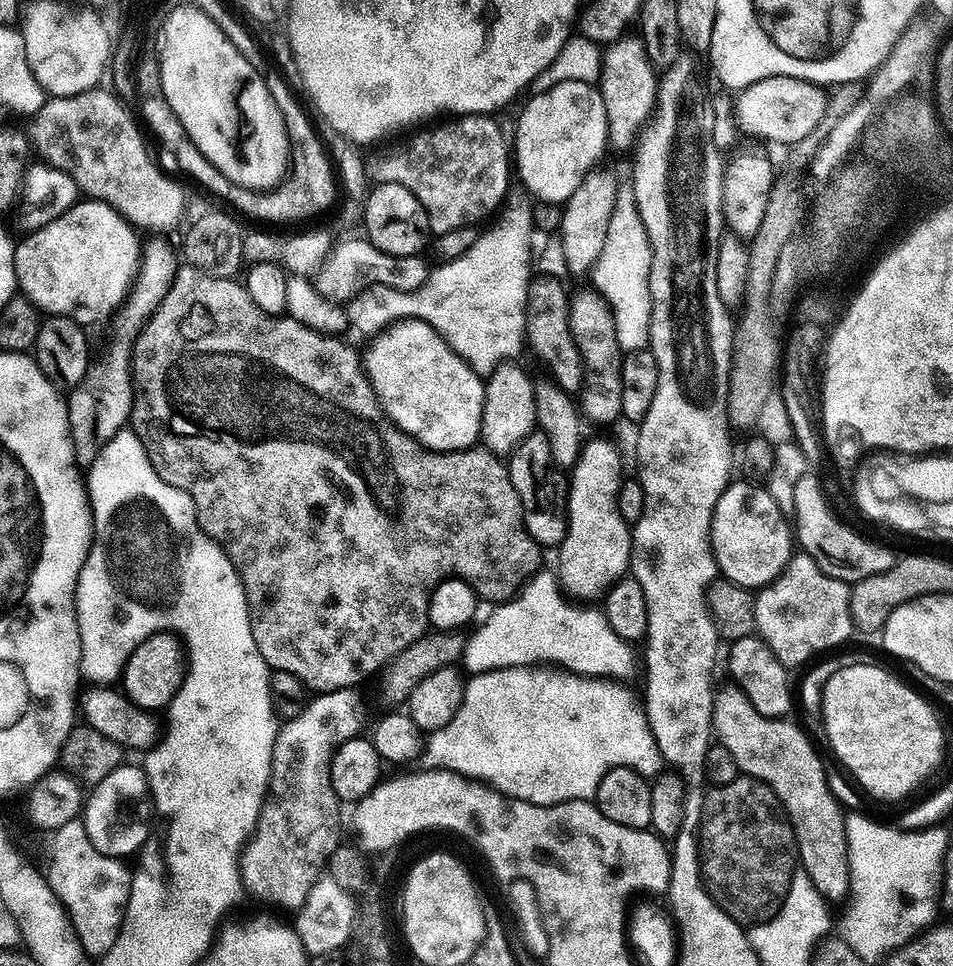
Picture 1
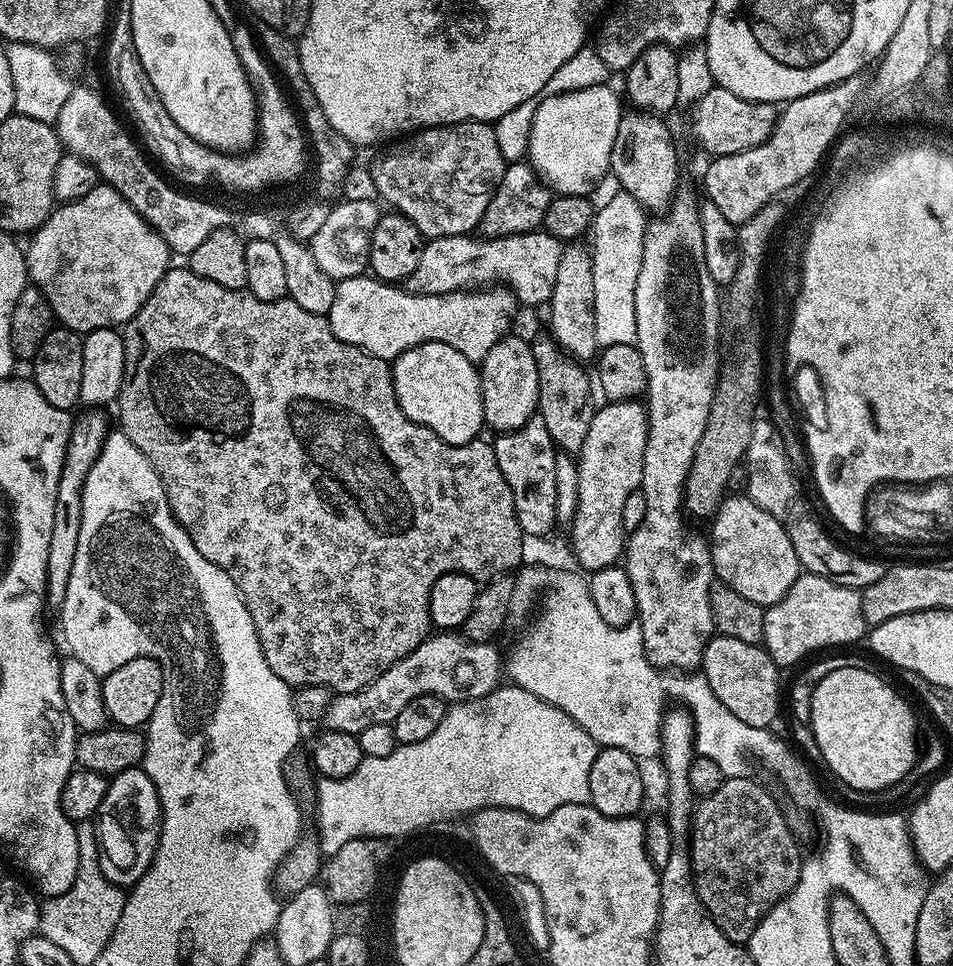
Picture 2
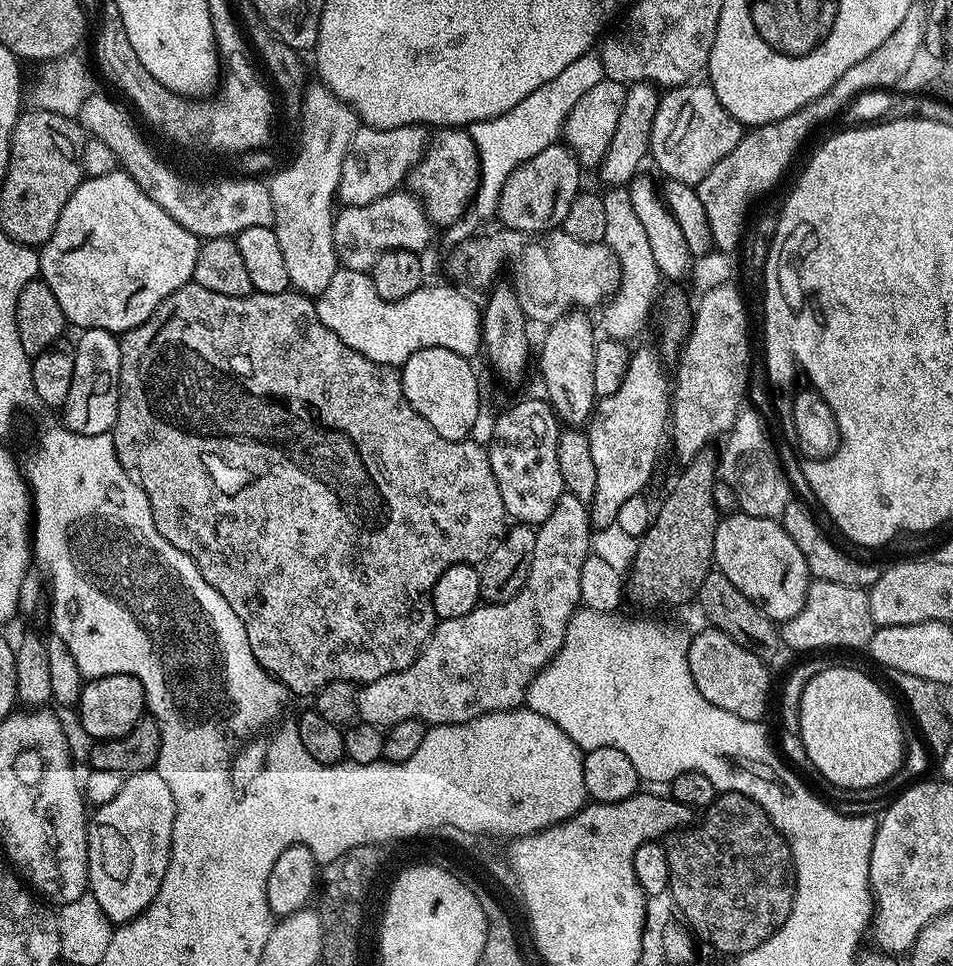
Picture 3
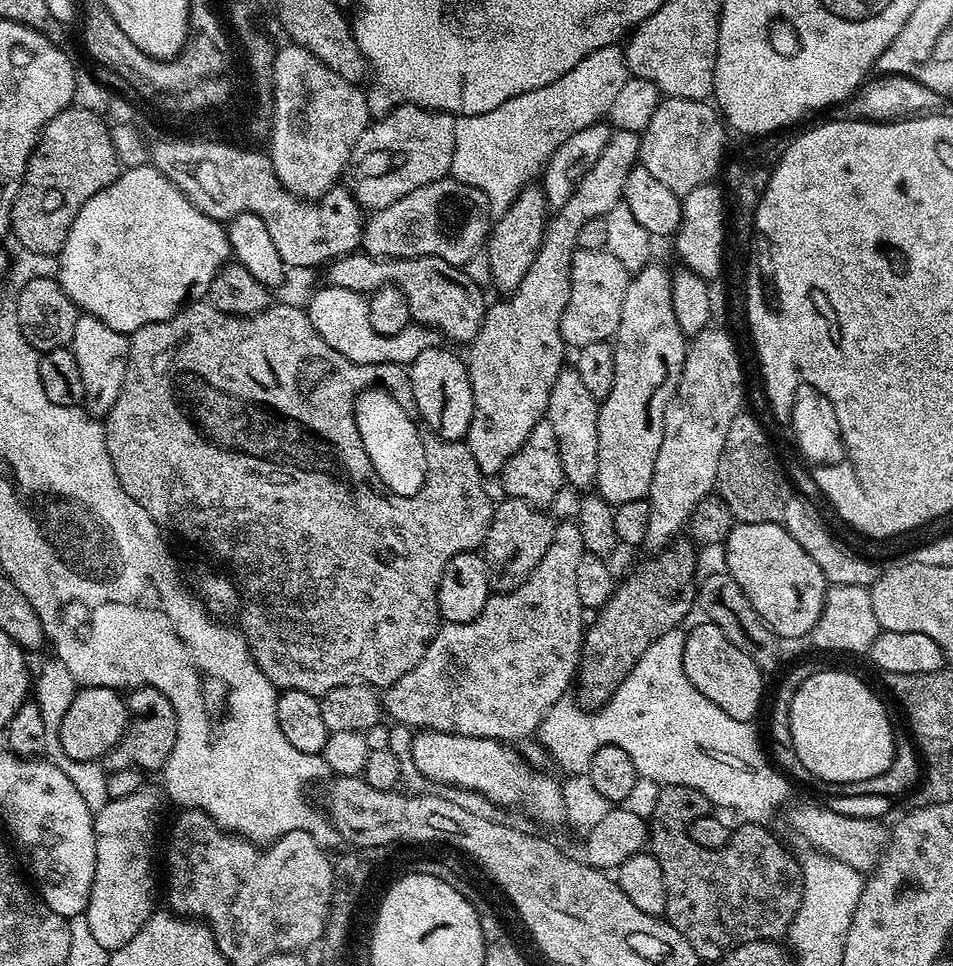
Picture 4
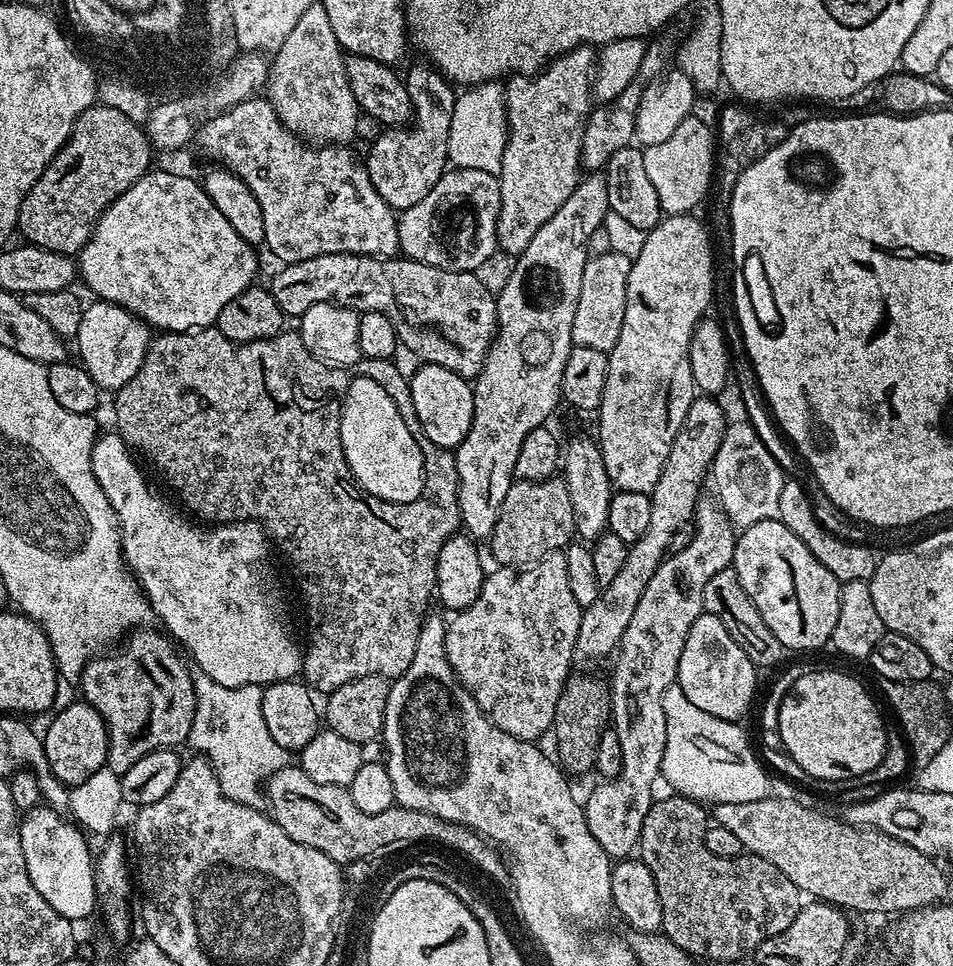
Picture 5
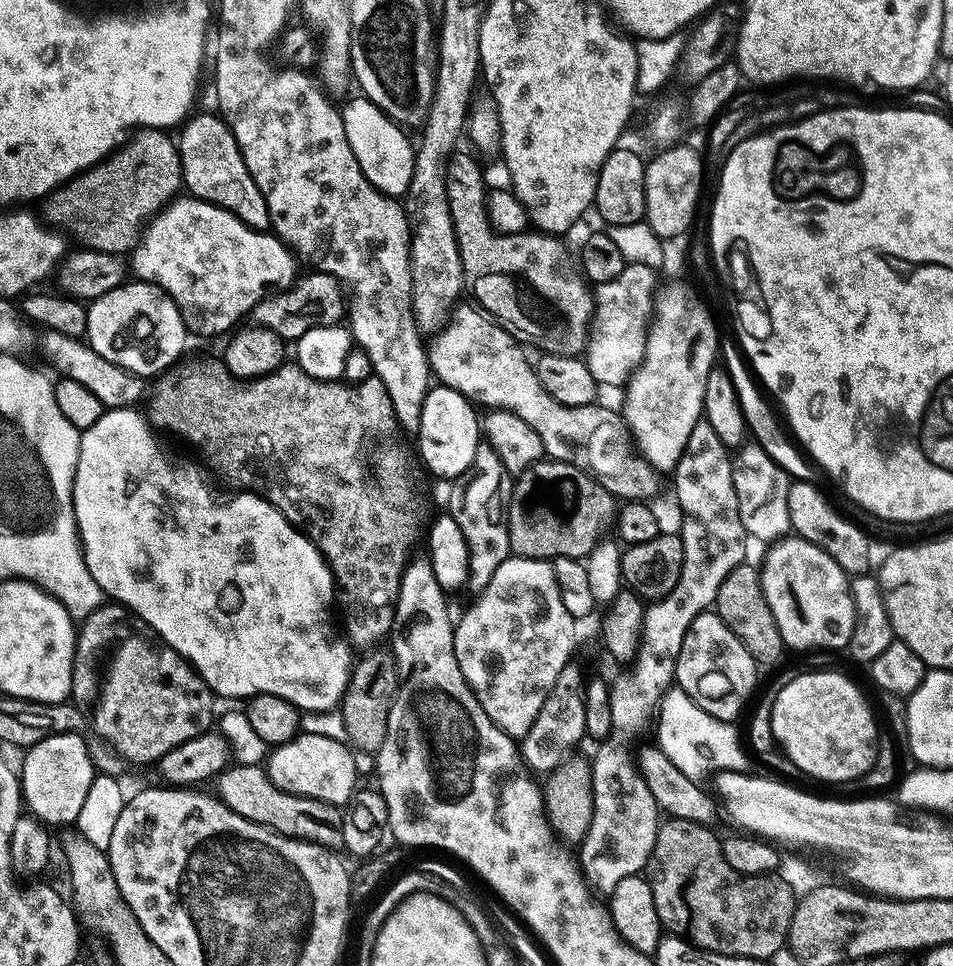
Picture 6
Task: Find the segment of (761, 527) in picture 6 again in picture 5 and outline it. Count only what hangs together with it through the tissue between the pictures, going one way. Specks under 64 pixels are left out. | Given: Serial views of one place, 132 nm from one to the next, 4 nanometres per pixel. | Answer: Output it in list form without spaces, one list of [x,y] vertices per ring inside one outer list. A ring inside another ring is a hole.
[[[741,418],[737,424],[729,423],[725,427],[722,442],[712,459],[710,482],[716,486],[714,494],[721,508],[737,529],[754,526],[754,522],[780,519],[778,497],[782,494],[785,479],[785,471],[763,445],[762,438],[747,419]]]

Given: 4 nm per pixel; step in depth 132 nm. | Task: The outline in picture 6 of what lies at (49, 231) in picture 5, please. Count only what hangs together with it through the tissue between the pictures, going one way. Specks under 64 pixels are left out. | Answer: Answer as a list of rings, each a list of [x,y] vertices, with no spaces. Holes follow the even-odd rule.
[[[141,127],[133,131],[116,151],[49,192],[43,201],[43,219],[53,229],[81,240],[85,249],[129,253],[149,218],[169,203],[184,183],[180,149],[168,135],[158,128]]]

